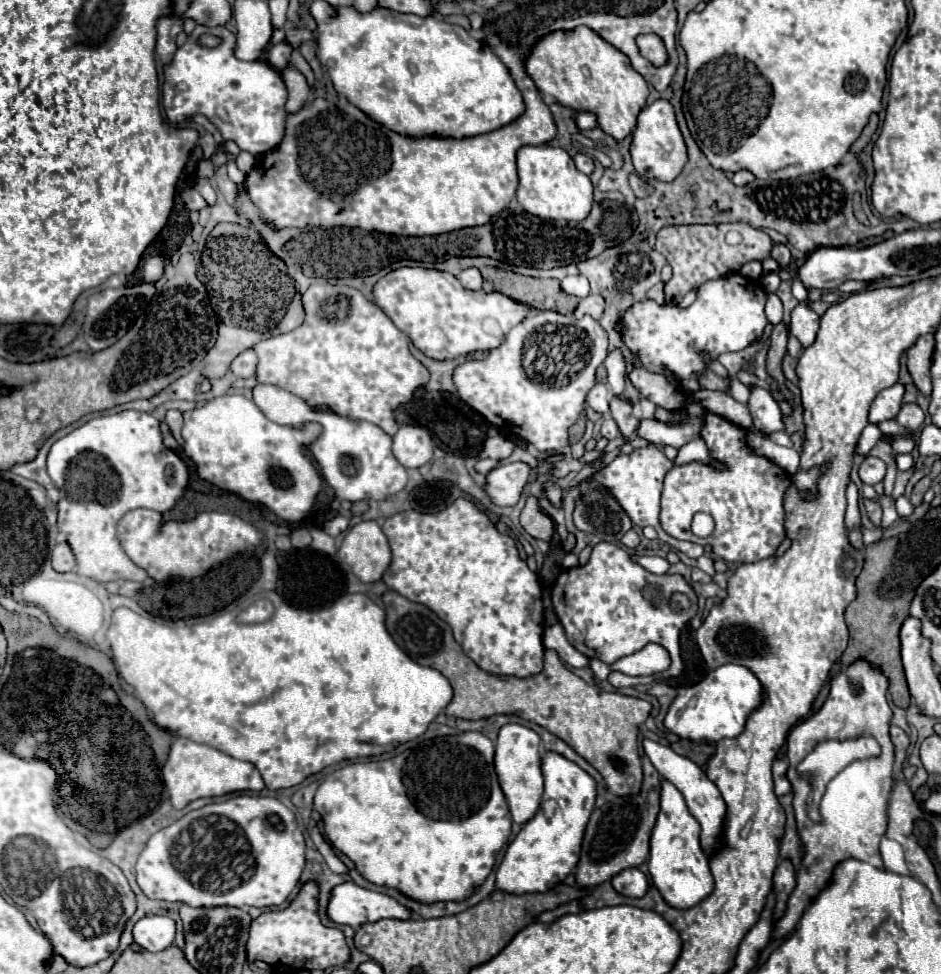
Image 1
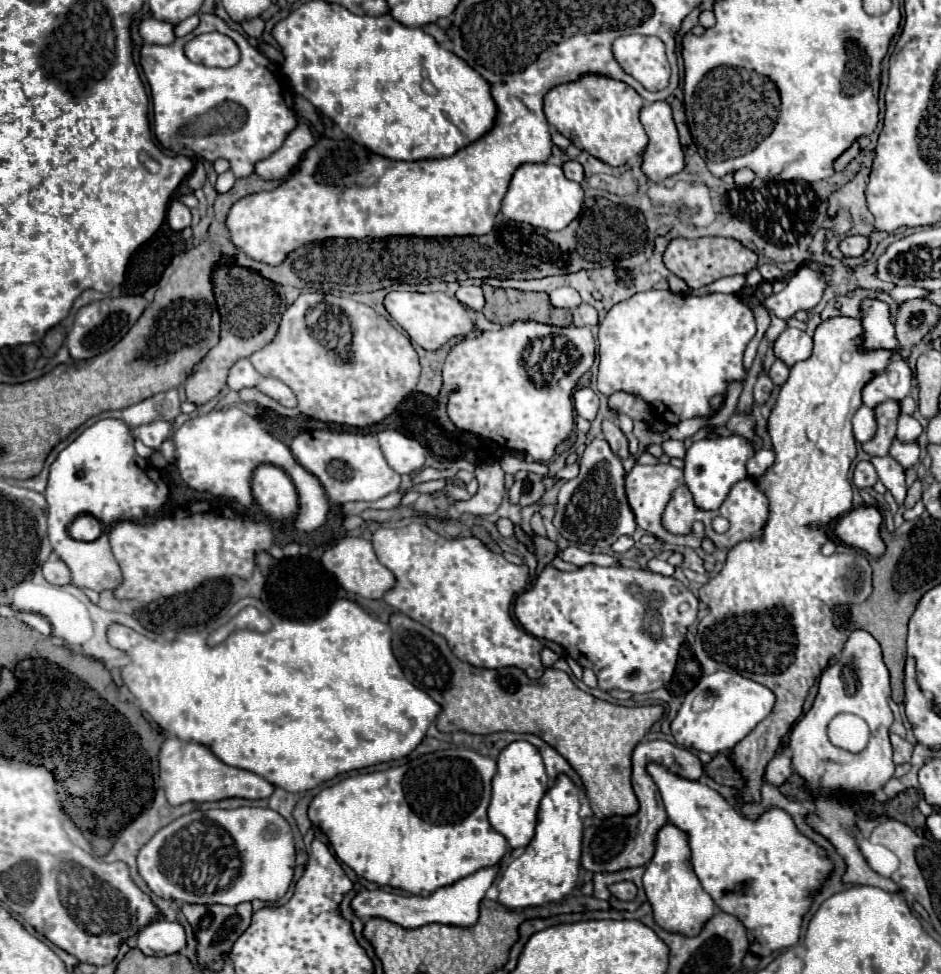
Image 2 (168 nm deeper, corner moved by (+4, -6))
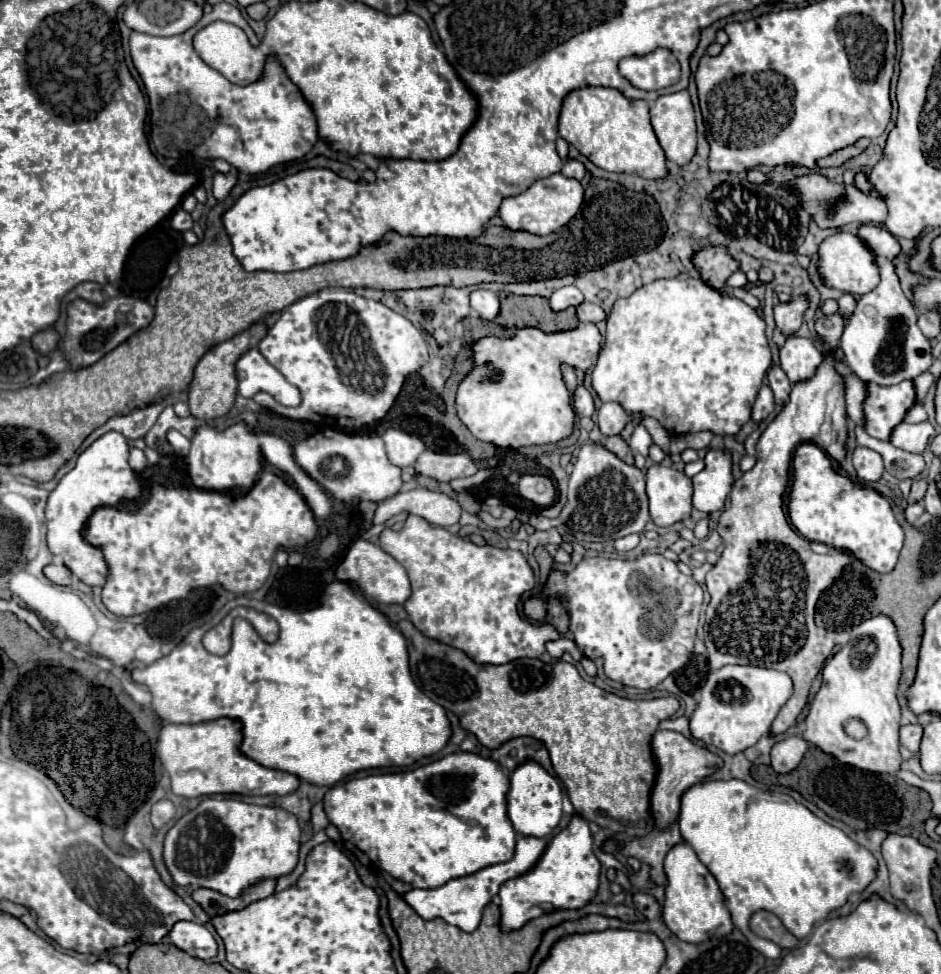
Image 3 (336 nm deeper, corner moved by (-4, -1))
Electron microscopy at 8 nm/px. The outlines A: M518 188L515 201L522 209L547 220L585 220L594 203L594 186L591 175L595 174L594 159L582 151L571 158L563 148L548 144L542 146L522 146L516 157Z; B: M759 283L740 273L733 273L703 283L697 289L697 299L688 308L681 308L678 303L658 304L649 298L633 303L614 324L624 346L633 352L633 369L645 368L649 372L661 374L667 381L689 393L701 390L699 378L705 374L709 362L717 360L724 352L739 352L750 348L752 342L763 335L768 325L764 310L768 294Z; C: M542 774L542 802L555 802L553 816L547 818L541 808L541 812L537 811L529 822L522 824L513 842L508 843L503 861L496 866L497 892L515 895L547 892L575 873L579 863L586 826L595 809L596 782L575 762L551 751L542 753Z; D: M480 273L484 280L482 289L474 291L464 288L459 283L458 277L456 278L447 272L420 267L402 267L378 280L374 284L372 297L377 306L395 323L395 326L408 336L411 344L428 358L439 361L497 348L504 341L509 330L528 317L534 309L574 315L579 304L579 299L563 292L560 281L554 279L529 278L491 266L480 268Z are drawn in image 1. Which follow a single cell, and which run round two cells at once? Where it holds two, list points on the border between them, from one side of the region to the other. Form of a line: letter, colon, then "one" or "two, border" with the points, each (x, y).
A: two, border (572, 158), (574, 165), (582, 173), (590, 176)
B: one
C: one
D: two, border (482, 289), (486, 292), (500, 291), (532, 310)

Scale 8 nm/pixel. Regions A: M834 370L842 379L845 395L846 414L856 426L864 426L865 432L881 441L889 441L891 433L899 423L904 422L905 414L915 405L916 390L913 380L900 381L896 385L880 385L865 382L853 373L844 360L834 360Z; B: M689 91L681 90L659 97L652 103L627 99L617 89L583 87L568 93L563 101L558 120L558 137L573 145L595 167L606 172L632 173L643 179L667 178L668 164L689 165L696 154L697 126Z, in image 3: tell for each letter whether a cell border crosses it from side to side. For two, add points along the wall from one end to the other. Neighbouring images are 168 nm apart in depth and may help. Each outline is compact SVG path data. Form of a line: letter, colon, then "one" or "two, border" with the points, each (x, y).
A: two, border (866, 384), (865, 395), (861, 401), (864, 425)
B: two, border (651, 103), (649, 106), (650, 124), (669, 162)

